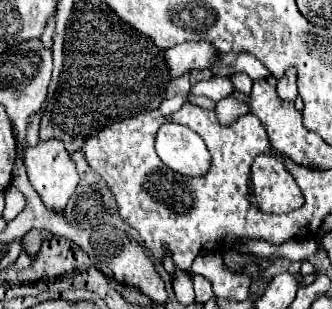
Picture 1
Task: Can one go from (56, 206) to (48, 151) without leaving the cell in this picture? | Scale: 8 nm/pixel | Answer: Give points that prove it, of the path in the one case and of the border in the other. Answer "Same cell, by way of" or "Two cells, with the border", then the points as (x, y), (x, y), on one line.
Same cell, by way of (49, 179)

